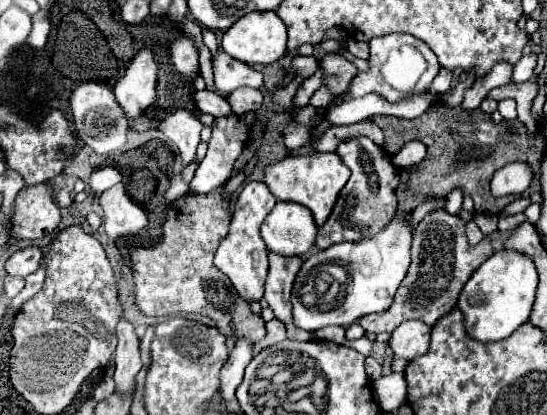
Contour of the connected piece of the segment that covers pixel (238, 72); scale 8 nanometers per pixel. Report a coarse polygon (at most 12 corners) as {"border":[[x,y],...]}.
{"border":[[212,55],[214,83],[224,95],[262,87],[262,73],[226,55]]}

